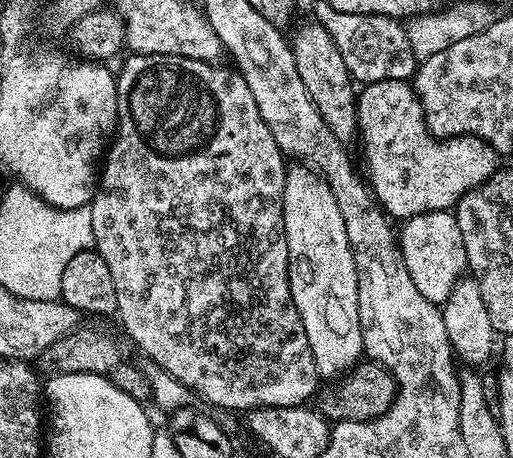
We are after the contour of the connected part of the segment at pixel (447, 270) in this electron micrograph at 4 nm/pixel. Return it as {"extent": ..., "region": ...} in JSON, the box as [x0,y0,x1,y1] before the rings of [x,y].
{"extent":[401,210,468,305],"region":[[[453,210],[429,211],[405,220],[401,227],[401,251],[413,284],[428,301],[437,305],[445,303],[468,267],[457,214]]]}

